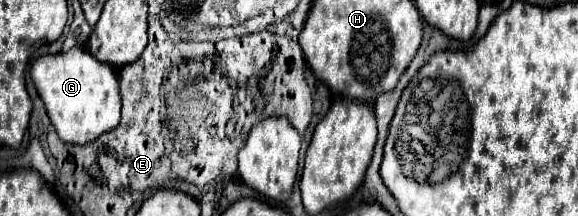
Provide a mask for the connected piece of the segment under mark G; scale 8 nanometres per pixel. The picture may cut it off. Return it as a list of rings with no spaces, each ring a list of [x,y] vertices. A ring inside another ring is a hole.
[[[72,48],[60,54],[40,56],[32,64],[30,74],[62,142],[78,146],[90,144],[120,122],[120,92],[114,68],[98,62],[90,52]]]

